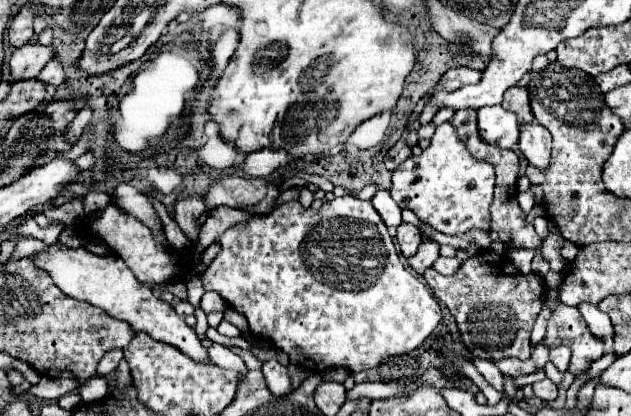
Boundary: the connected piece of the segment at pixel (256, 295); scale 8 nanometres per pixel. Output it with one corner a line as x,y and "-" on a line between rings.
343,196
343,198
335,198
331,202
325,202
317,210
303,208
299,202
285,202
267,216
253,216
247,222
239,222
239,224
227,228
215,242
221,246
221,250
219,250
217,258
213,260
213,264
201,274
203,288
221,294
221,298
225,298
233,310
237,310
239,314
243,314
247,318
249,328
257,338
269,340
273,346
277,346
279,350
283,350
289,356
291,364
303,366
311,372
323,372
327,368
335,368
335,366
349,368
351,372
369,370
389,356
413,352
437,328
437,324
441,320
441,308
439,308
437,298
431,294
431,290
421,280
417,280
403,266
403,262
399,260
399,254
397,254
397,248
387,232
387,226
371,202
363,202
353,196

